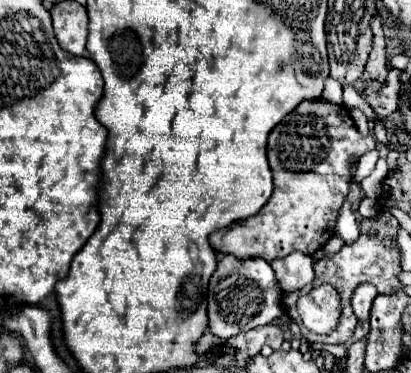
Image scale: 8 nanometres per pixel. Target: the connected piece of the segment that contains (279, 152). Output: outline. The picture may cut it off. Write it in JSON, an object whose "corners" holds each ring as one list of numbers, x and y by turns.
{"corners":[[324,99,300,103,268,137,268,161,276,179,272,197,256,215,212,233,210,245,222,255,230,253,242,261,260,257,268,263,292,251,316,253,334,235,336,217,346,201,352,179,350,159,374,147,376,139,358,133,344,105,334,105]]}

